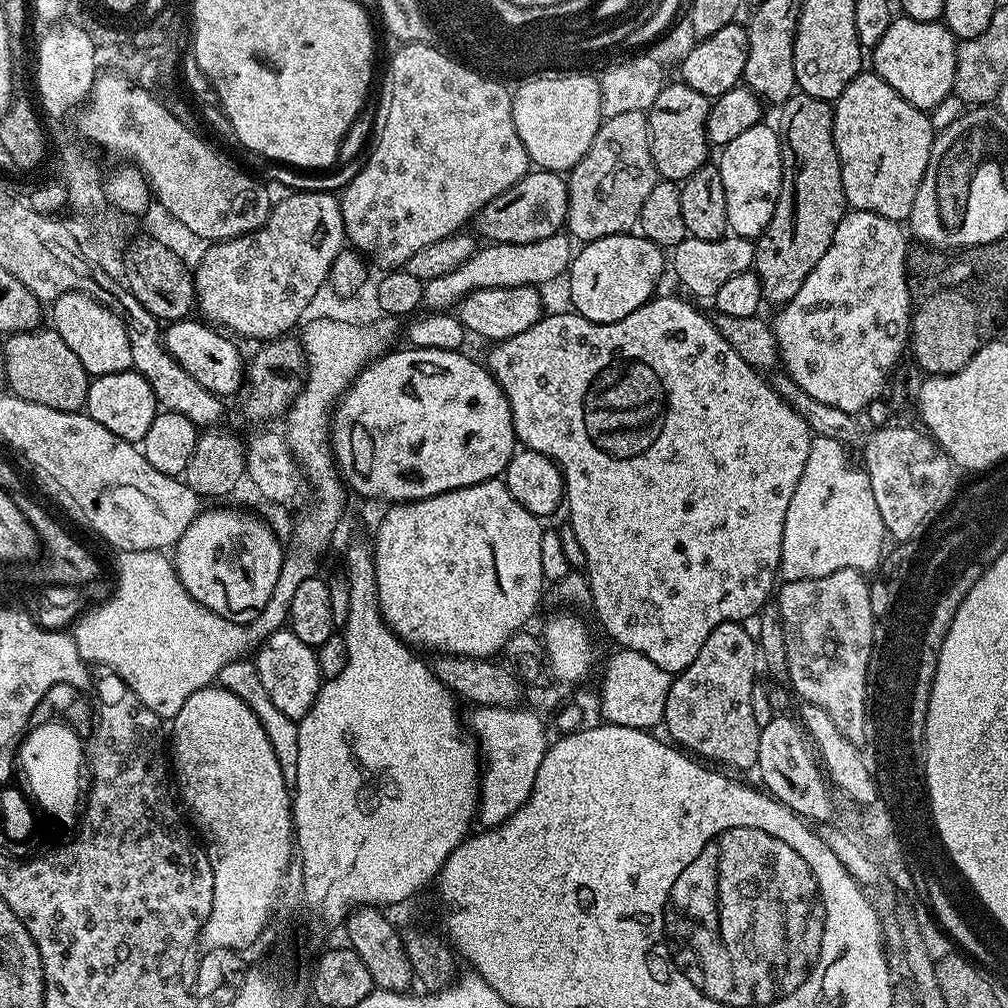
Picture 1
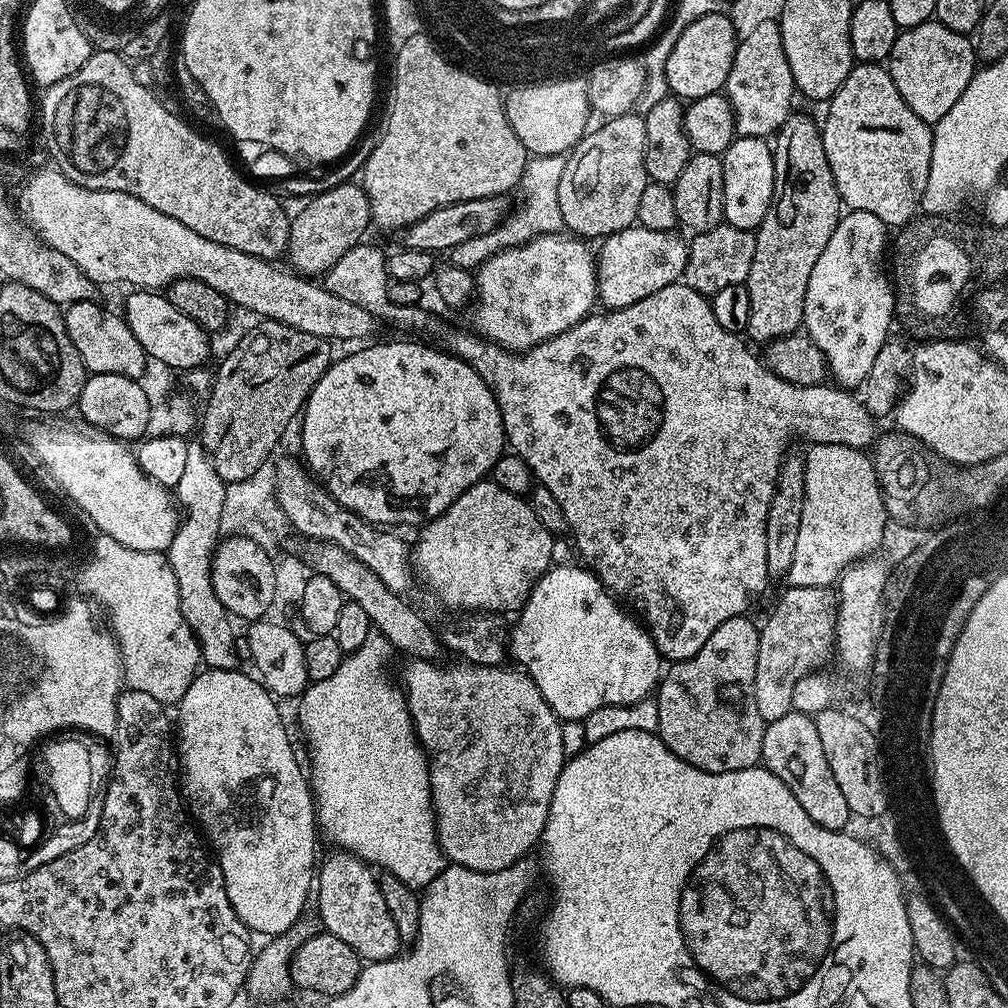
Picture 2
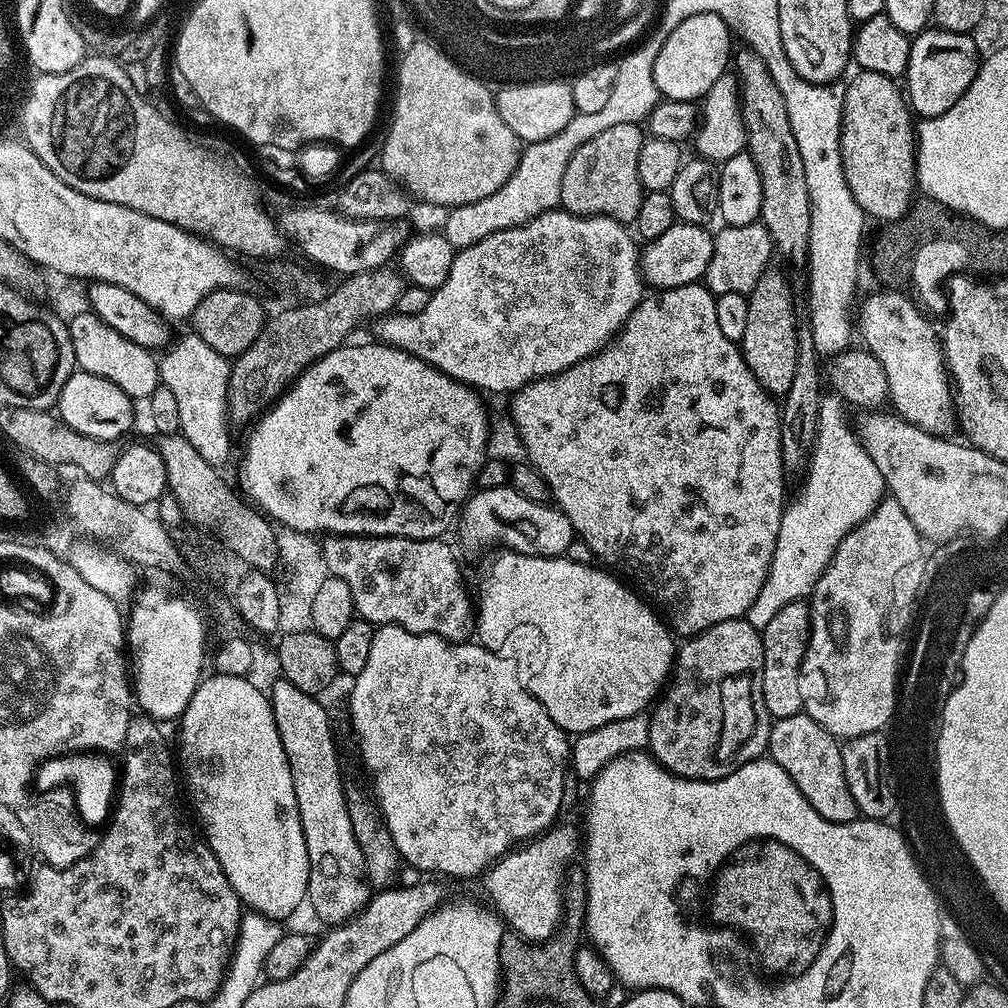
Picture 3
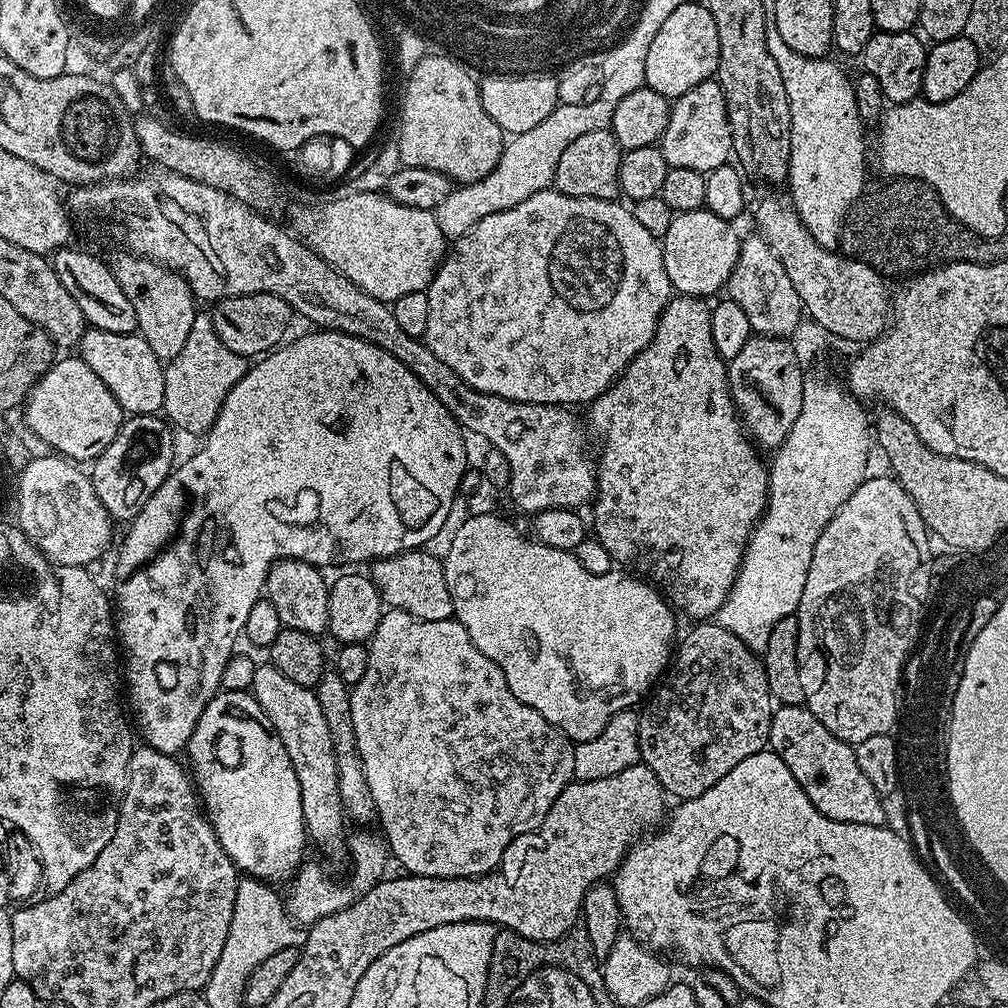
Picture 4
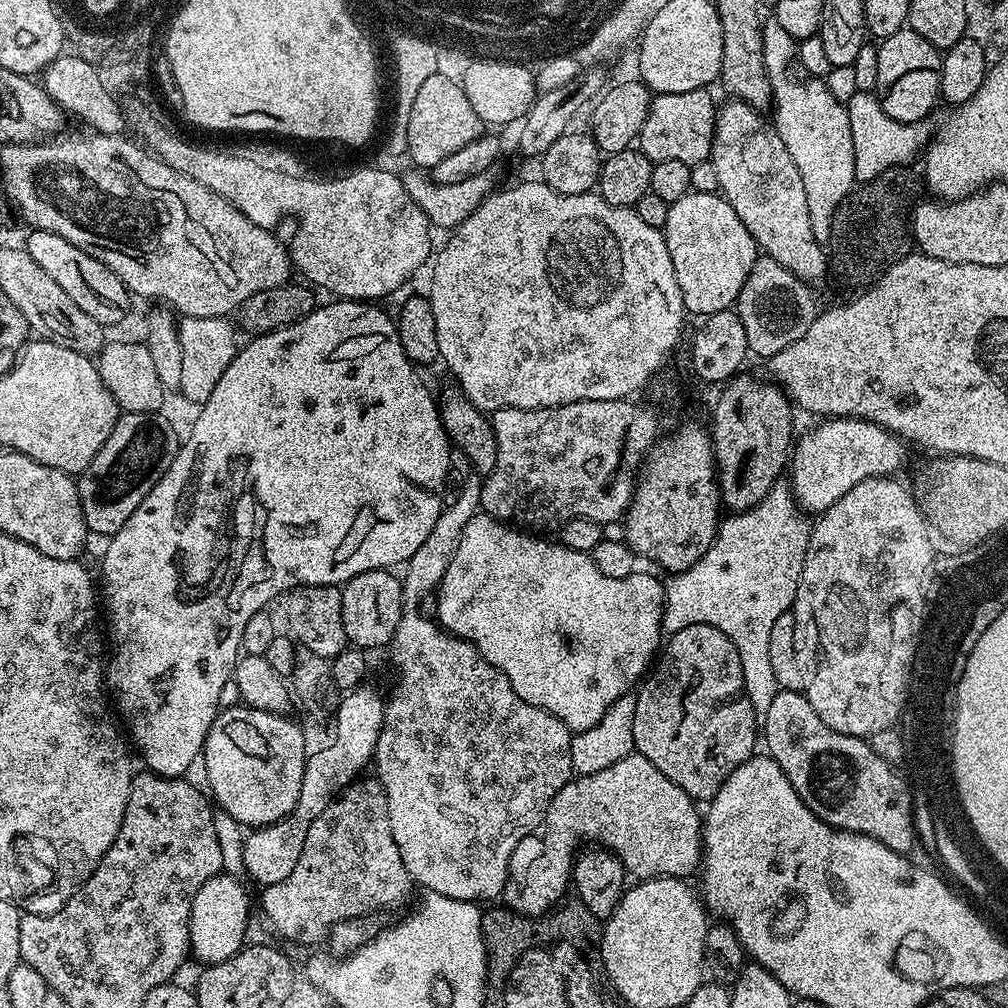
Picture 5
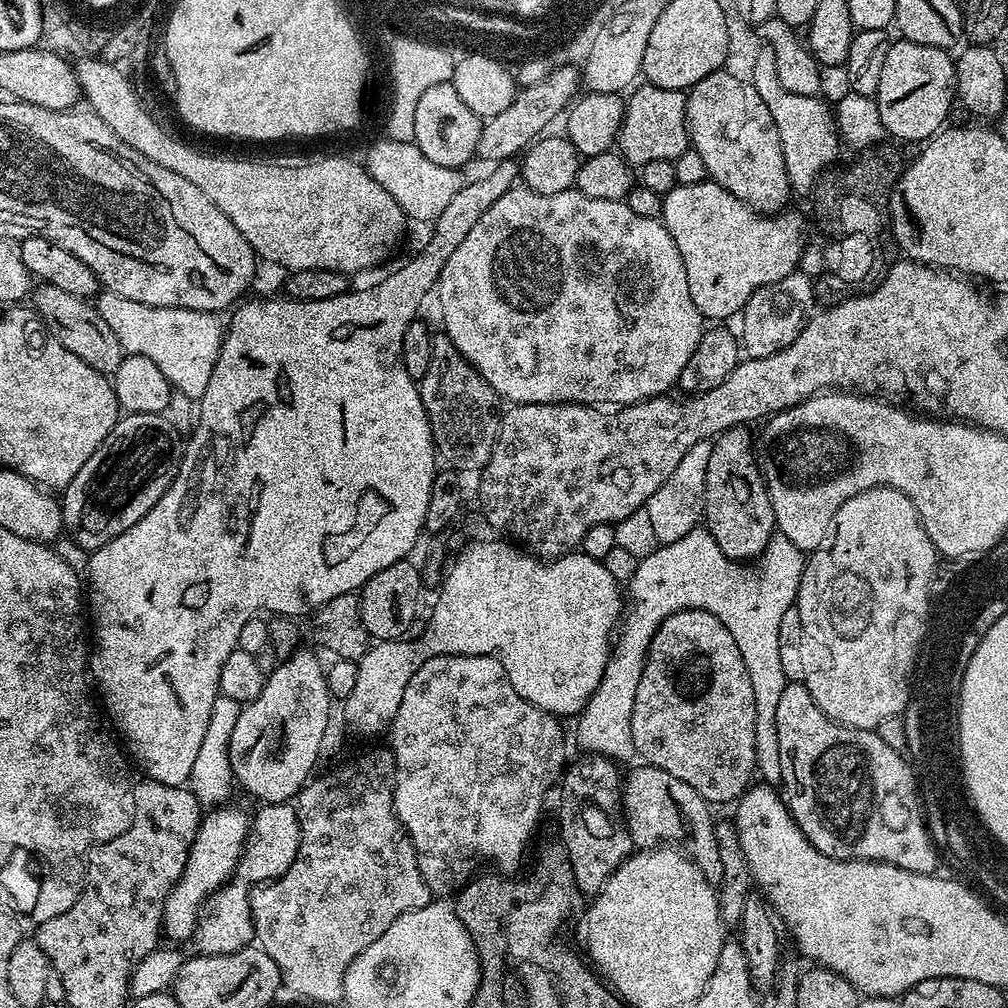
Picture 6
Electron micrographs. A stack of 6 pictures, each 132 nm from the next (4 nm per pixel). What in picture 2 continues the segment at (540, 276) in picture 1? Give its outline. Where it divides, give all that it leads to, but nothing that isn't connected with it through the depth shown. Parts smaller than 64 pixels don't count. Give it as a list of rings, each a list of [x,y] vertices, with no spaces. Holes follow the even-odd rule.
[[[532,156],[519,182],[519,187],[524,188],[524,201],[521,202],[520,209],[517,212],[515,209],[507,220],[490,230],[490,234],[478,234],[478,238],[469,238],[467,242],[461,242],[459,246],[451,248],[451,263],[460,268],[476,270],[502,250],[516,248],[520,244],[530,242],[535,236],[563,233],[565,227],[562,206],[558,206],[558,182],[562,182],[564,161],[564,156]]]

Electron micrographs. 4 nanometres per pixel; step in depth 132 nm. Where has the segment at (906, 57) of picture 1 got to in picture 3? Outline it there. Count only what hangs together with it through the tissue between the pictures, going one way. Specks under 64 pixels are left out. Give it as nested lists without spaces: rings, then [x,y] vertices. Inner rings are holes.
[[[929,27],[915,33],[908,46],[908,64],[902,77],[906,100],[917,117],[941,116],[958,102],[958,98],[974,82],[982,56],[978,45],[966,32],[947,32],[945,28]]]

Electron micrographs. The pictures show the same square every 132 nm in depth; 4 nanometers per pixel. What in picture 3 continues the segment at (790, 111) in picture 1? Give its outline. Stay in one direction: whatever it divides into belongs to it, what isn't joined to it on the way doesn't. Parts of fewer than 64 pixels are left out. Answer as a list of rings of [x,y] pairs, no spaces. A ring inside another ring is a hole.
[[[765,271],[752,291],[747,293],[746,330],[738,341],[738,347],[743,355],[744,365],[752,371],[764,391],[780,398],[790,390],[791,379],[794,377],[798,320],[792,309],[794,299],[785,277],[772,271]]]

